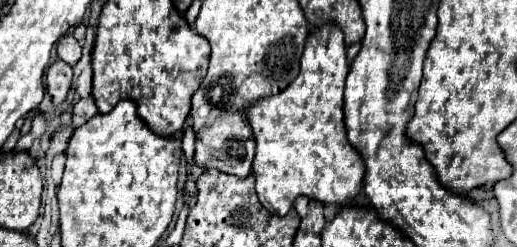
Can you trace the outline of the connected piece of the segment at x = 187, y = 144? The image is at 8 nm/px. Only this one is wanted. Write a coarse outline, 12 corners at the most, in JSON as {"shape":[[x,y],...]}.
{"shape":[[192,128],[182,134],[182,151],[190,168],[196,136]]}

